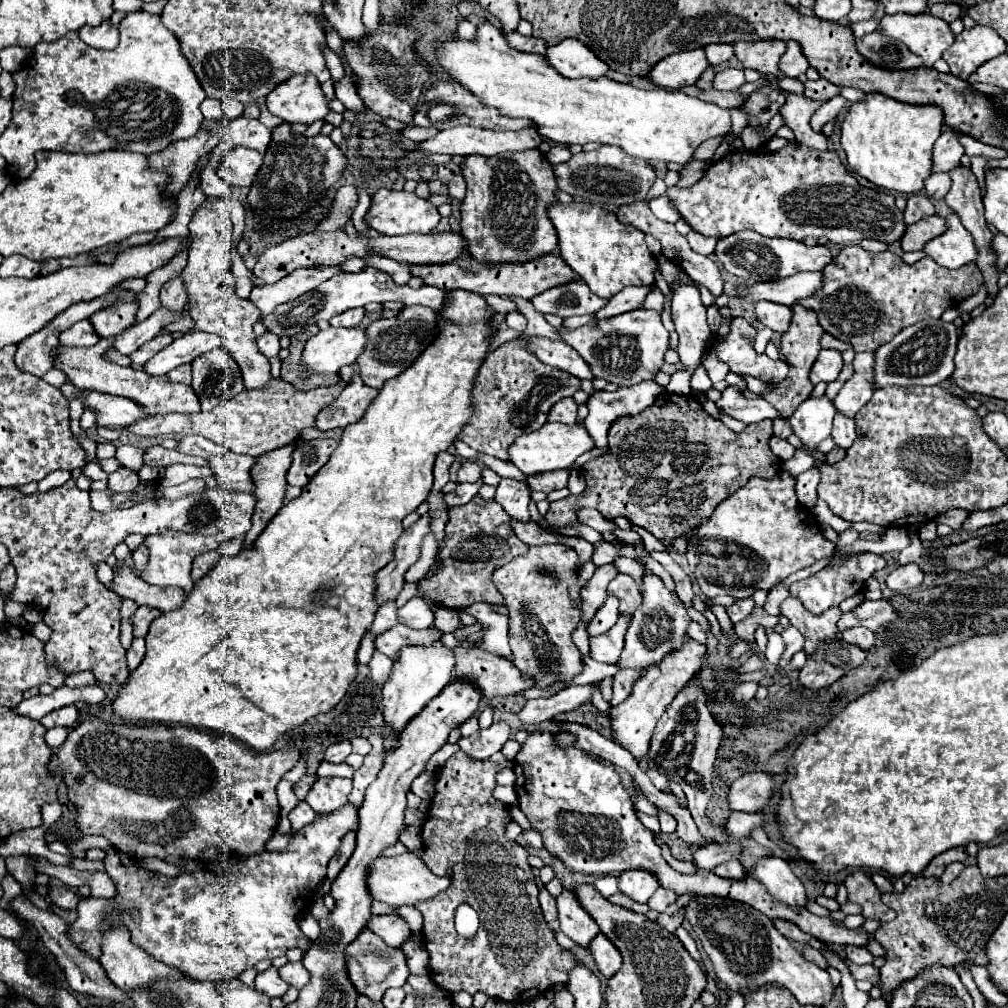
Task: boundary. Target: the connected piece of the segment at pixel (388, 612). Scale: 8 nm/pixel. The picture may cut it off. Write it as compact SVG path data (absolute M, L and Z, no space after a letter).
M386 603L384 607L378 609L376 619L374 619L374 623L368 627L366 633L370 633L370 635L376 639L376 637L380 637L384 631L392 629L396 623L398 623L398 617L396 617L396 605L394 605L394 603Z

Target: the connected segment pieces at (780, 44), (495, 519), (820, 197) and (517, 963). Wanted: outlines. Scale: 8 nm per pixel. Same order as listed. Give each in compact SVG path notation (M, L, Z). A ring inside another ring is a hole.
M762 39L762 41L740 41L734 45L734 51L736 51L736 57L744 63L744 67L750 67L750 69L756 69L760 71L762 75L776 75L776 77L782 77L780 69L778 69L778 61L782 57L782 53L786 51L786 41L780 41L780 39Z
M478 495L466 505L458 505L448 511L446 535L442 539L438 557L438 571L430 577L430 581L426 581L430 593L424 595L428 595L434 605L454 611L470 607L472 603L504 605L504 599L494 587L490 573L512 561L514 557L526 553L526 549L528 545L514 535L510 517L502 509L502 505L498 505L494 499L486 501Z
M788 145L774 153L732 149L726 157L710 163L700 181L692 187L668 187L666 195L670 205L694 231L716 239L728 237L742 229L754 229L766 237L788 237L796 241L804 241L806 237L828 237L832 243L850 245L860 243L862 239L894 243L906 231L902 211L894 205L894 197L890 193L880 193L860 185L846 171L834 151L816 151L806 145Z
M456 751L436 775L436 793L422 825L422 861L436 875L450 875L452 883L436 897L418 903L416 909L424 915L422 933L424 947L430 953L430 979L448 995L454 995L458 991L468 991L470 995L474 995L476 991L484 991L490 997L508 1003L526 1003L542 991L550 989L552 985L566 983L570 969L578 963L578 957L556 941L554 931L548 927L542 915L538 887L532 875L532 867L528 863L528 849L506 839L506 825L510 823L510 813L508 805L500 803L494 797L494 789L498 785L496 775L502 769L512 767L514 761L506 759L502 753L478 761L466 757L466 753L462 751ZM460 903L470 903L480 917L480 929L470 939L460 937L454 929L454 909Z

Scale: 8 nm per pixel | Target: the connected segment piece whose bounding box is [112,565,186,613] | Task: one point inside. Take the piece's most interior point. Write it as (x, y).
(128, 584)

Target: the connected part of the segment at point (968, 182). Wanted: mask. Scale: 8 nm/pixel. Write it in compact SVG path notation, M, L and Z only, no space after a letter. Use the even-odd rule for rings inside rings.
M964 165L954 167L952 171L948 171L948 175L950 175L950 179L952 179L952 189L950 189L948 195L946 195L946 205L948 205L954 213L958 213L962 225L964 225L966 231L974 237L974 245L976 245L976 251L978 251L976 265L978 265L978 269L980 269L982 275L984 275L984 287L986 287L986 291L988 291L990 297L996 297L996 295L998 295L998 285L996 285L996 283L998 283L998 275L1000 275L1000 271L998 271L998 267L996 267L998 255L996 255L996 251L994 251L994 247L992 247L994 235L992 235L992 231L988 229L986 219L984 219L982 197L980 197L980 185L978 185L976 175L972 173L972 169L970 169L970 167L964 167Z

